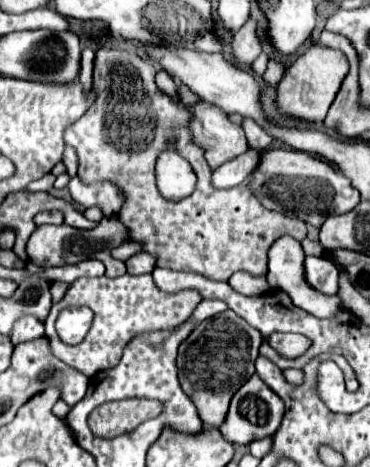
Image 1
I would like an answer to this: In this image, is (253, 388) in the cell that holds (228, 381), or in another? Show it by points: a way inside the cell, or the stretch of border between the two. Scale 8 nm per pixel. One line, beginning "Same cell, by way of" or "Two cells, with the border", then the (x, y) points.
Two cells, with the border (218, 428), (225, 421), (234, 393), (255, 374)

